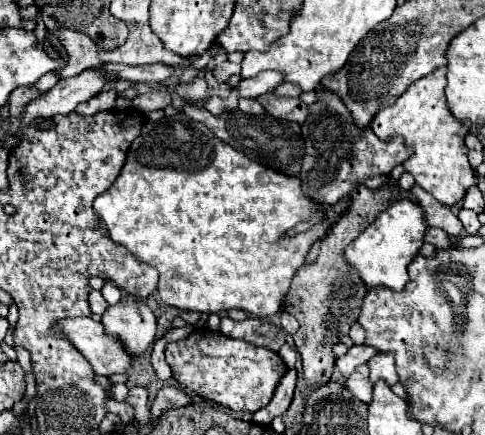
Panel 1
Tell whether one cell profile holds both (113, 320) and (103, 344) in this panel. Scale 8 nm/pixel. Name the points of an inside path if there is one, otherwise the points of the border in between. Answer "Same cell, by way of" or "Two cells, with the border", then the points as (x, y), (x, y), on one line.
Two cells, with the border (101, 322), (104, 325), (105, 333), (118, 338), (122, 342), (122, 346), (125, 346), (126, 350), (130, 353), (130, 356), (135, 359)

